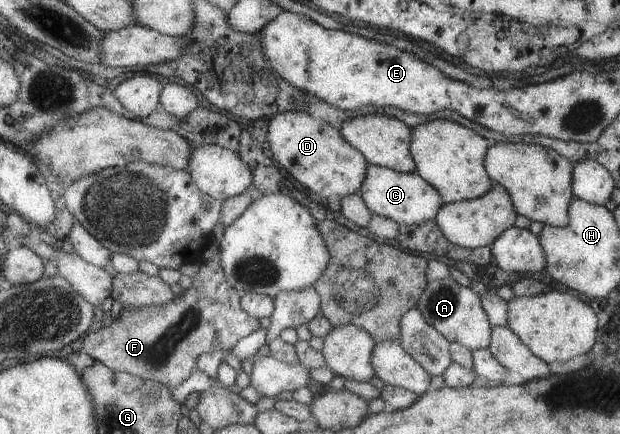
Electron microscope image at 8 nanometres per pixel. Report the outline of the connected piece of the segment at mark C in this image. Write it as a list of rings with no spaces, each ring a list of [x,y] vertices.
[[[369,165],[364,173],[364,181],[359,189],[364,205],[373,215],[388,217],[399,225],[422,225],[424,221],[435,221],[436,213],[442,205],[438,191],[430,187],[416,172],[398,172],[388,167]]]

